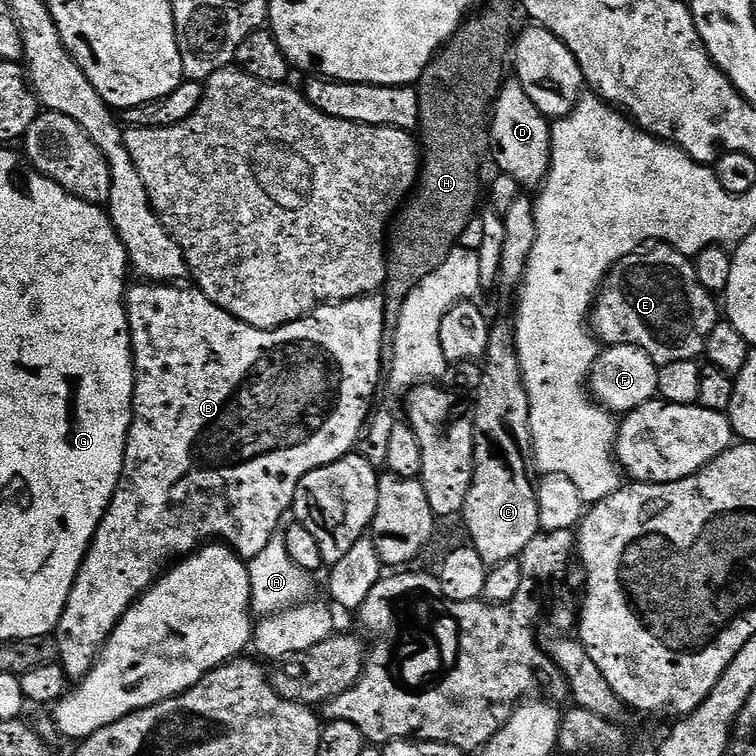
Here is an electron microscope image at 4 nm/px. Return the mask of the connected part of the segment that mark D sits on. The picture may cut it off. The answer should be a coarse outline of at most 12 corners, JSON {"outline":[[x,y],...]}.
{"outline":[[515,82],[492,105],[490,160],[521,189],[539,189],[552,130]]}

